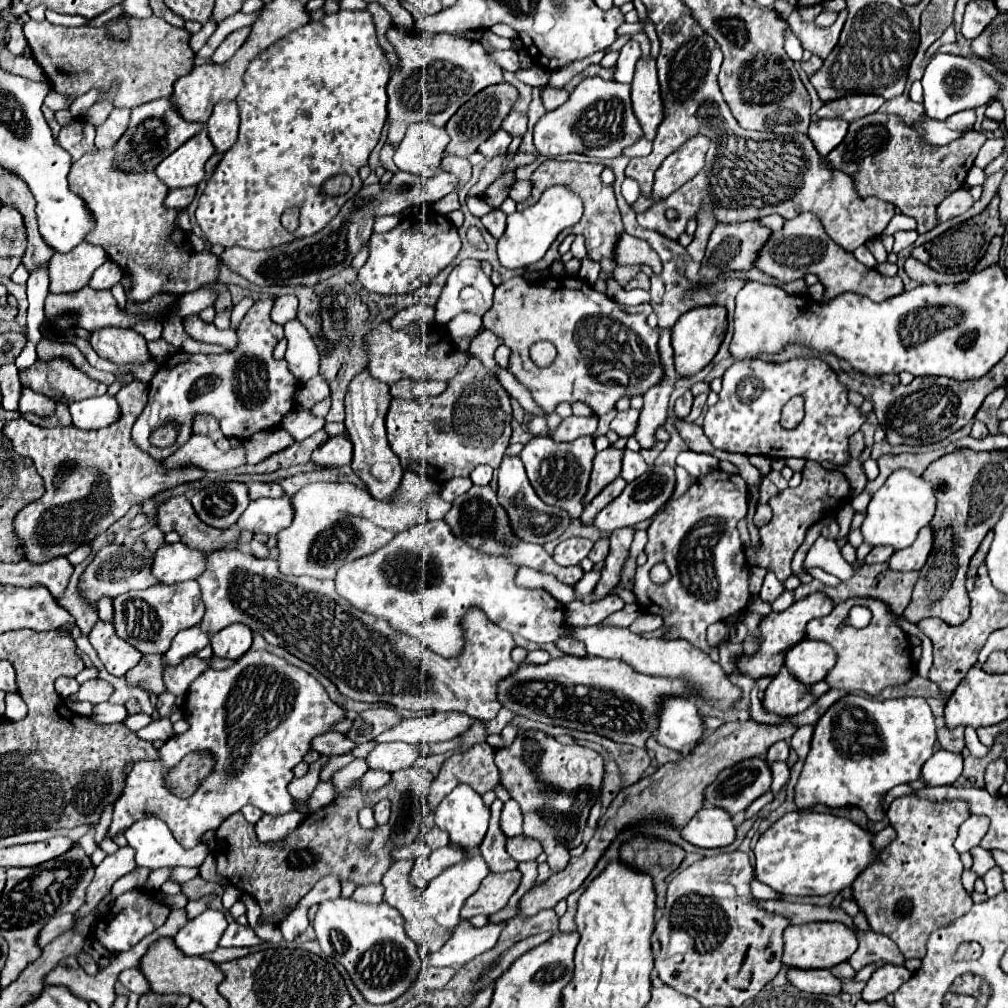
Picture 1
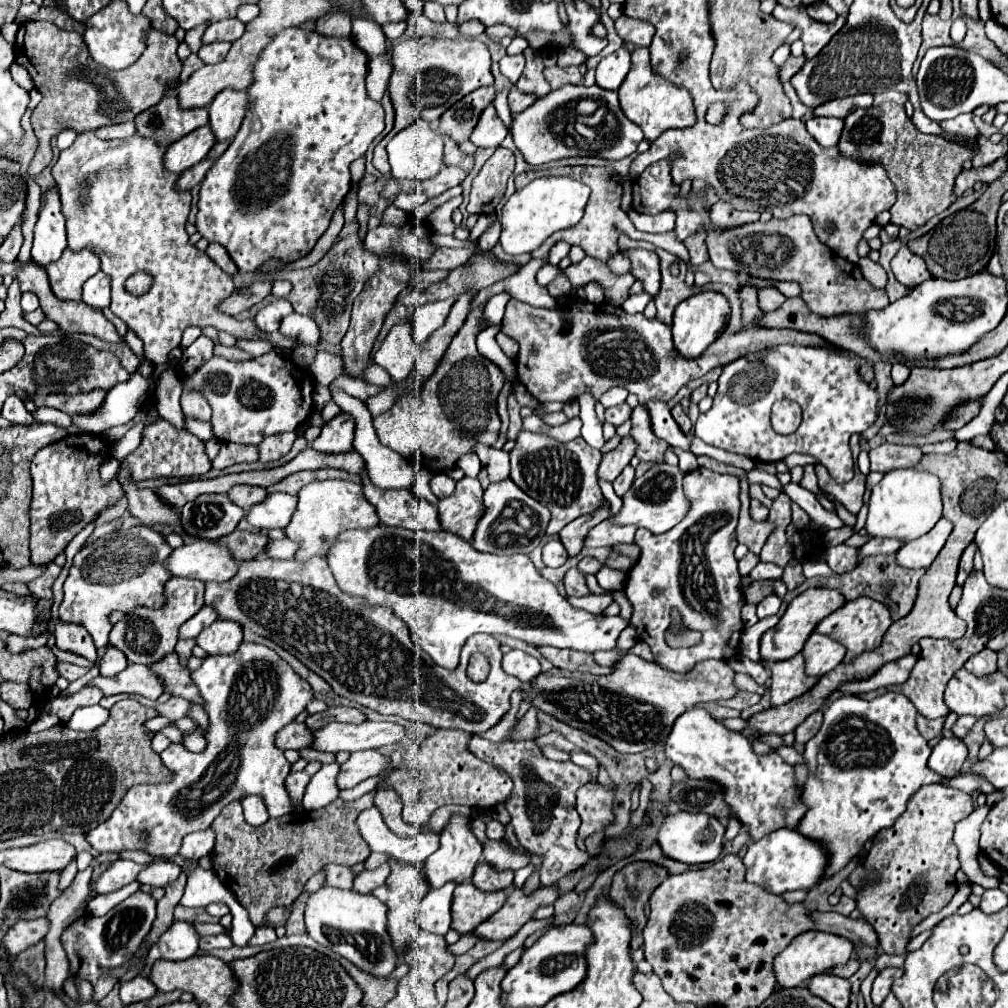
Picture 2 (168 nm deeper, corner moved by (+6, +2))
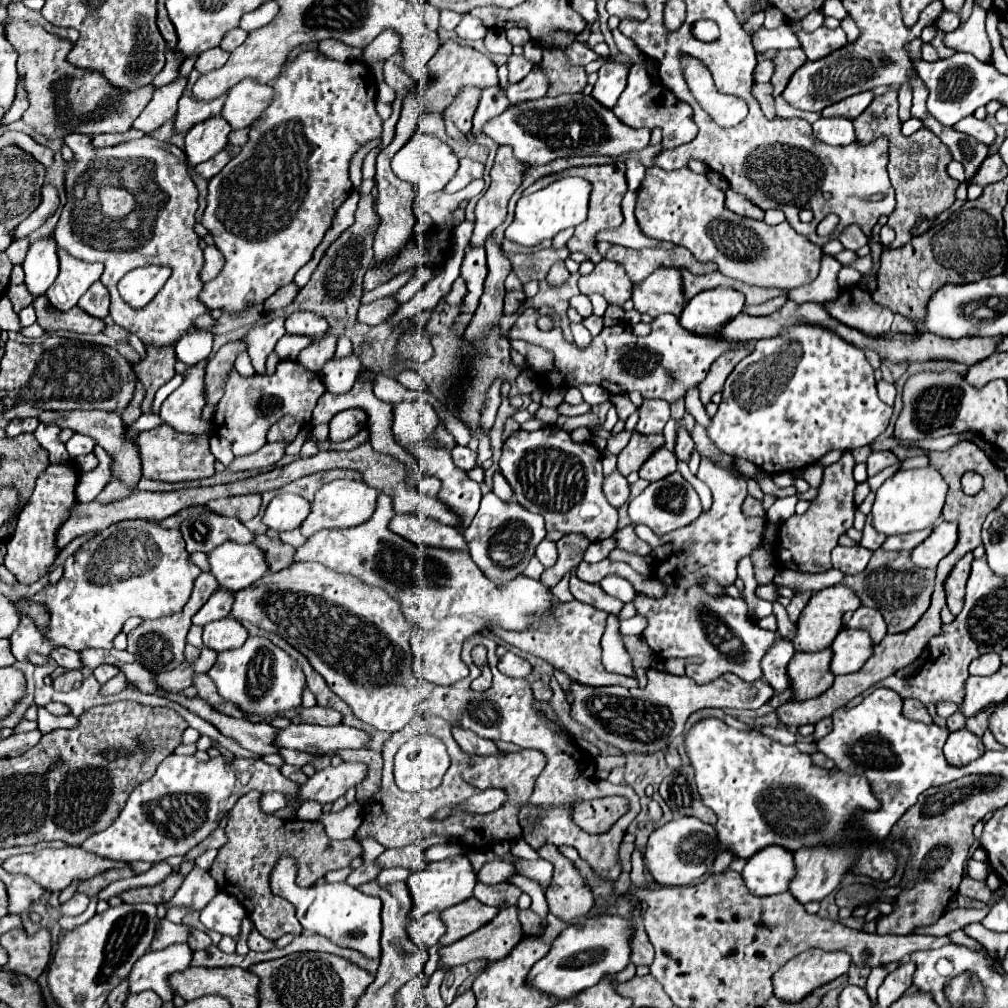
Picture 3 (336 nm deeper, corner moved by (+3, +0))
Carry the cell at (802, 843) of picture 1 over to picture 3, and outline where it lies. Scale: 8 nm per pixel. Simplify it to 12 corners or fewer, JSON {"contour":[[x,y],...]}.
{"contour":[[784,847],[752,855],[742,871],[752,895],[784,893],[794,859]]}

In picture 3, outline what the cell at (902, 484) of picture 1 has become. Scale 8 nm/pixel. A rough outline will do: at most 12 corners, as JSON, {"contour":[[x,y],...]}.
{"contour":[[932,465],[898,471],[876,491],[876,531],[912,533],[942,513]]}

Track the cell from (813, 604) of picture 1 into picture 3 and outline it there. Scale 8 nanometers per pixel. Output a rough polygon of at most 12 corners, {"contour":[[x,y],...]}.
{"contour":[[844,585],[816,591],[798,619],[796,651],[830,647],[860,607]]}

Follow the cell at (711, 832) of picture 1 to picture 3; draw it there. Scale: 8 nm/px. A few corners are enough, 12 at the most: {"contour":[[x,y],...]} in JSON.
{"contour":[[676,817],[644,849],[658,885],[702,879],[718,851],[712,825]]}

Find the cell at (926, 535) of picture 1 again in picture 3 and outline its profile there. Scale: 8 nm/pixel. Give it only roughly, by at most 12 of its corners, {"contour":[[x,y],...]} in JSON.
{"contour":[[942,521],[912,551],[918,567],[936,569],[956,547],[958,525]]}

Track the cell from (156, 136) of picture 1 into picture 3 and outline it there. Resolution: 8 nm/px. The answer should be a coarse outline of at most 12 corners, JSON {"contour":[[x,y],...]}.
{"contour":[[226,95],[212,101],[180,97],[176,131],[222,113]]}

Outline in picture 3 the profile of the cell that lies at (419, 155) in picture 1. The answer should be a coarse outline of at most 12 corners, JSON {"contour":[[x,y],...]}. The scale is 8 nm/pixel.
{"contour":[[422,131],[392,157],[416,195],[444,189],[458,169],[446,143]]}

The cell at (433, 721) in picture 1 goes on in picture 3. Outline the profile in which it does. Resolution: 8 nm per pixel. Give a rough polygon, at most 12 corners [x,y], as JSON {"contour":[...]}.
{"contour":[[288,725],[276,745],[334,755],[362,749],[368,735],[354,727]]}

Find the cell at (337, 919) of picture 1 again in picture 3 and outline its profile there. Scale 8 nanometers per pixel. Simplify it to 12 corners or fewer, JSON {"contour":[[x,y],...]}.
{"contour":[[278,859],[274,895],[304,929],[380,957],[382,901],[348,883],[296,885]]}

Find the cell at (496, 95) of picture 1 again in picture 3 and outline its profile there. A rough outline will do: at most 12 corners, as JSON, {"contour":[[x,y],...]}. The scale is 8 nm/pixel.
{"contour":[[464,87],[444,111],[464,135],[472,129],[478,87]]}

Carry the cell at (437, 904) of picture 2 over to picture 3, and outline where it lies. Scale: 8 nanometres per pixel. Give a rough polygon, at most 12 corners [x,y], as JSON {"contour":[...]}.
{"contour":[[440,913],[412,921],[406,931],[428,951],[444,933]]}

